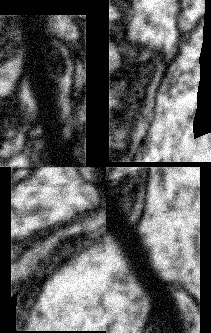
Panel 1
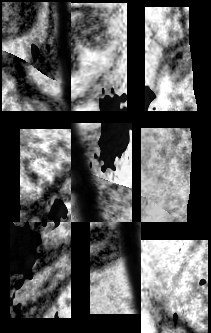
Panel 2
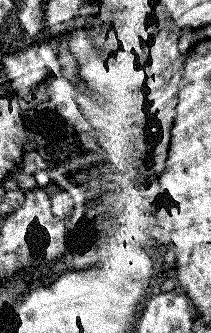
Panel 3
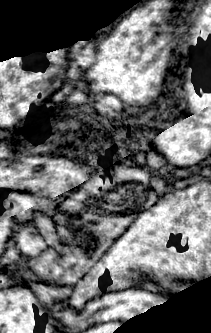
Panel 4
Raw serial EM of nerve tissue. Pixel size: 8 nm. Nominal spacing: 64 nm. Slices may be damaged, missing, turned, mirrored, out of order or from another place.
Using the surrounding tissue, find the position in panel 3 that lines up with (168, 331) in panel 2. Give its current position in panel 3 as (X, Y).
(202, 314)

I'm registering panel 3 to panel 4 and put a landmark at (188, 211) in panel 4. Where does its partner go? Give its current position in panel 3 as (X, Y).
(183, 226)

